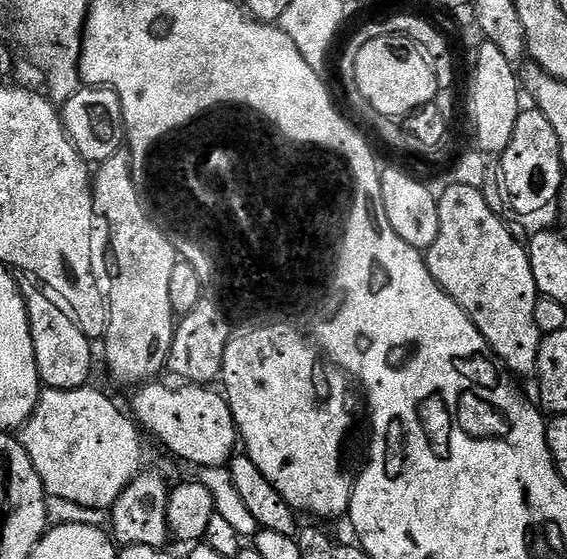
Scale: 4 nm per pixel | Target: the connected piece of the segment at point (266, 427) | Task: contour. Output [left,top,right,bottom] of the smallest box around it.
[219,328,354,519]

